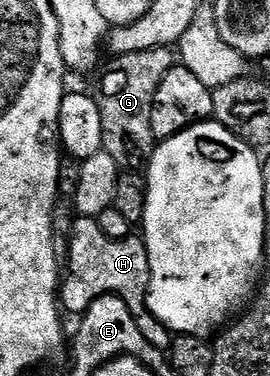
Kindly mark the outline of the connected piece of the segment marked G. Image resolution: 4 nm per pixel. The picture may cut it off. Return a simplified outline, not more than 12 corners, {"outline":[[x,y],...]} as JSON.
{"outline":[[169,48],[110,61],[95,96],[118,169],[153,157],[155,90]]}

